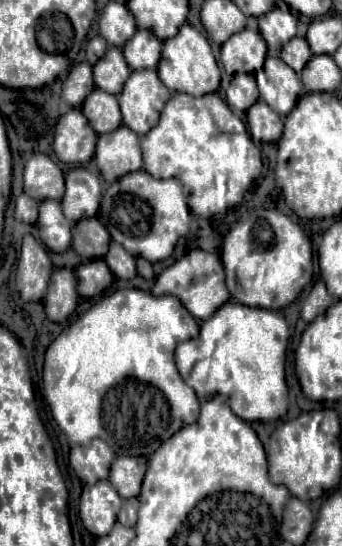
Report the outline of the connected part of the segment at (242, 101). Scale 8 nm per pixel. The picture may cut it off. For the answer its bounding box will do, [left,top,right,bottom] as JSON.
[227,75,259,111]

